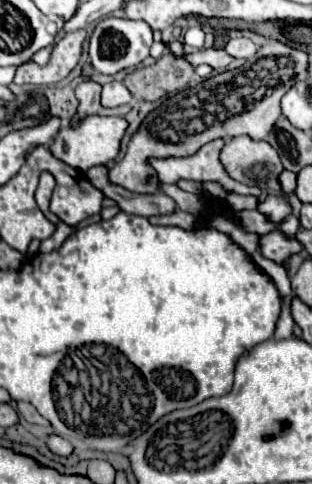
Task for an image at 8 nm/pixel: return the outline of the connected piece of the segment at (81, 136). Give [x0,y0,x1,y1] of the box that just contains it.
[50,115,128,173]

